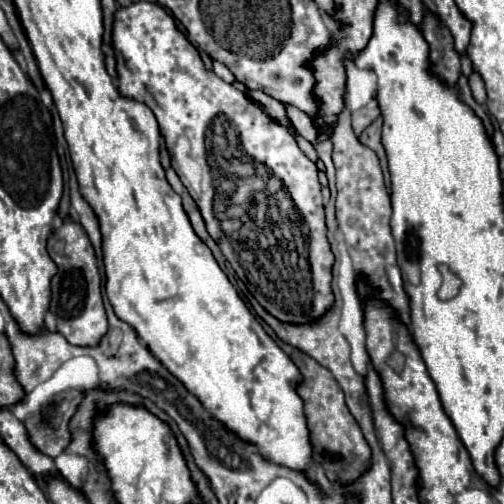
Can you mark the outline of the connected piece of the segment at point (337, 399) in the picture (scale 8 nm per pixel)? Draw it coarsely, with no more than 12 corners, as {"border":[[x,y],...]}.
{"border":[[280,344],[300,370],[312,460],[350,484],[370,448],[334,376]]}

